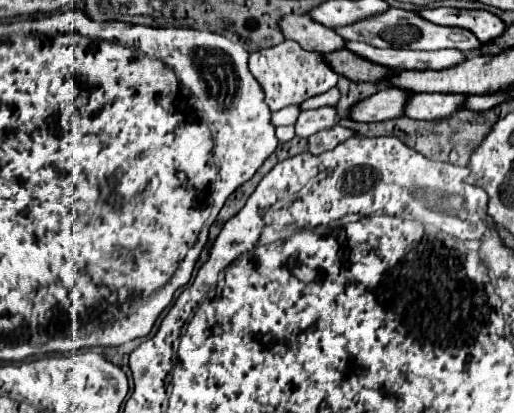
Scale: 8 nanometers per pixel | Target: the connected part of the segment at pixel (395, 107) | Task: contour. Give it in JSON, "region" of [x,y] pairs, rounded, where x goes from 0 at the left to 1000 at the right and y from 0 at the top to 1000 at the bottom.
{"region":[[[741,211],[726,235],[695,249],[687,259],[683,283],[691,293],[749,293],[784,283],[792,240],[800,240],[800,220],[768,215],[768,211]]]}

